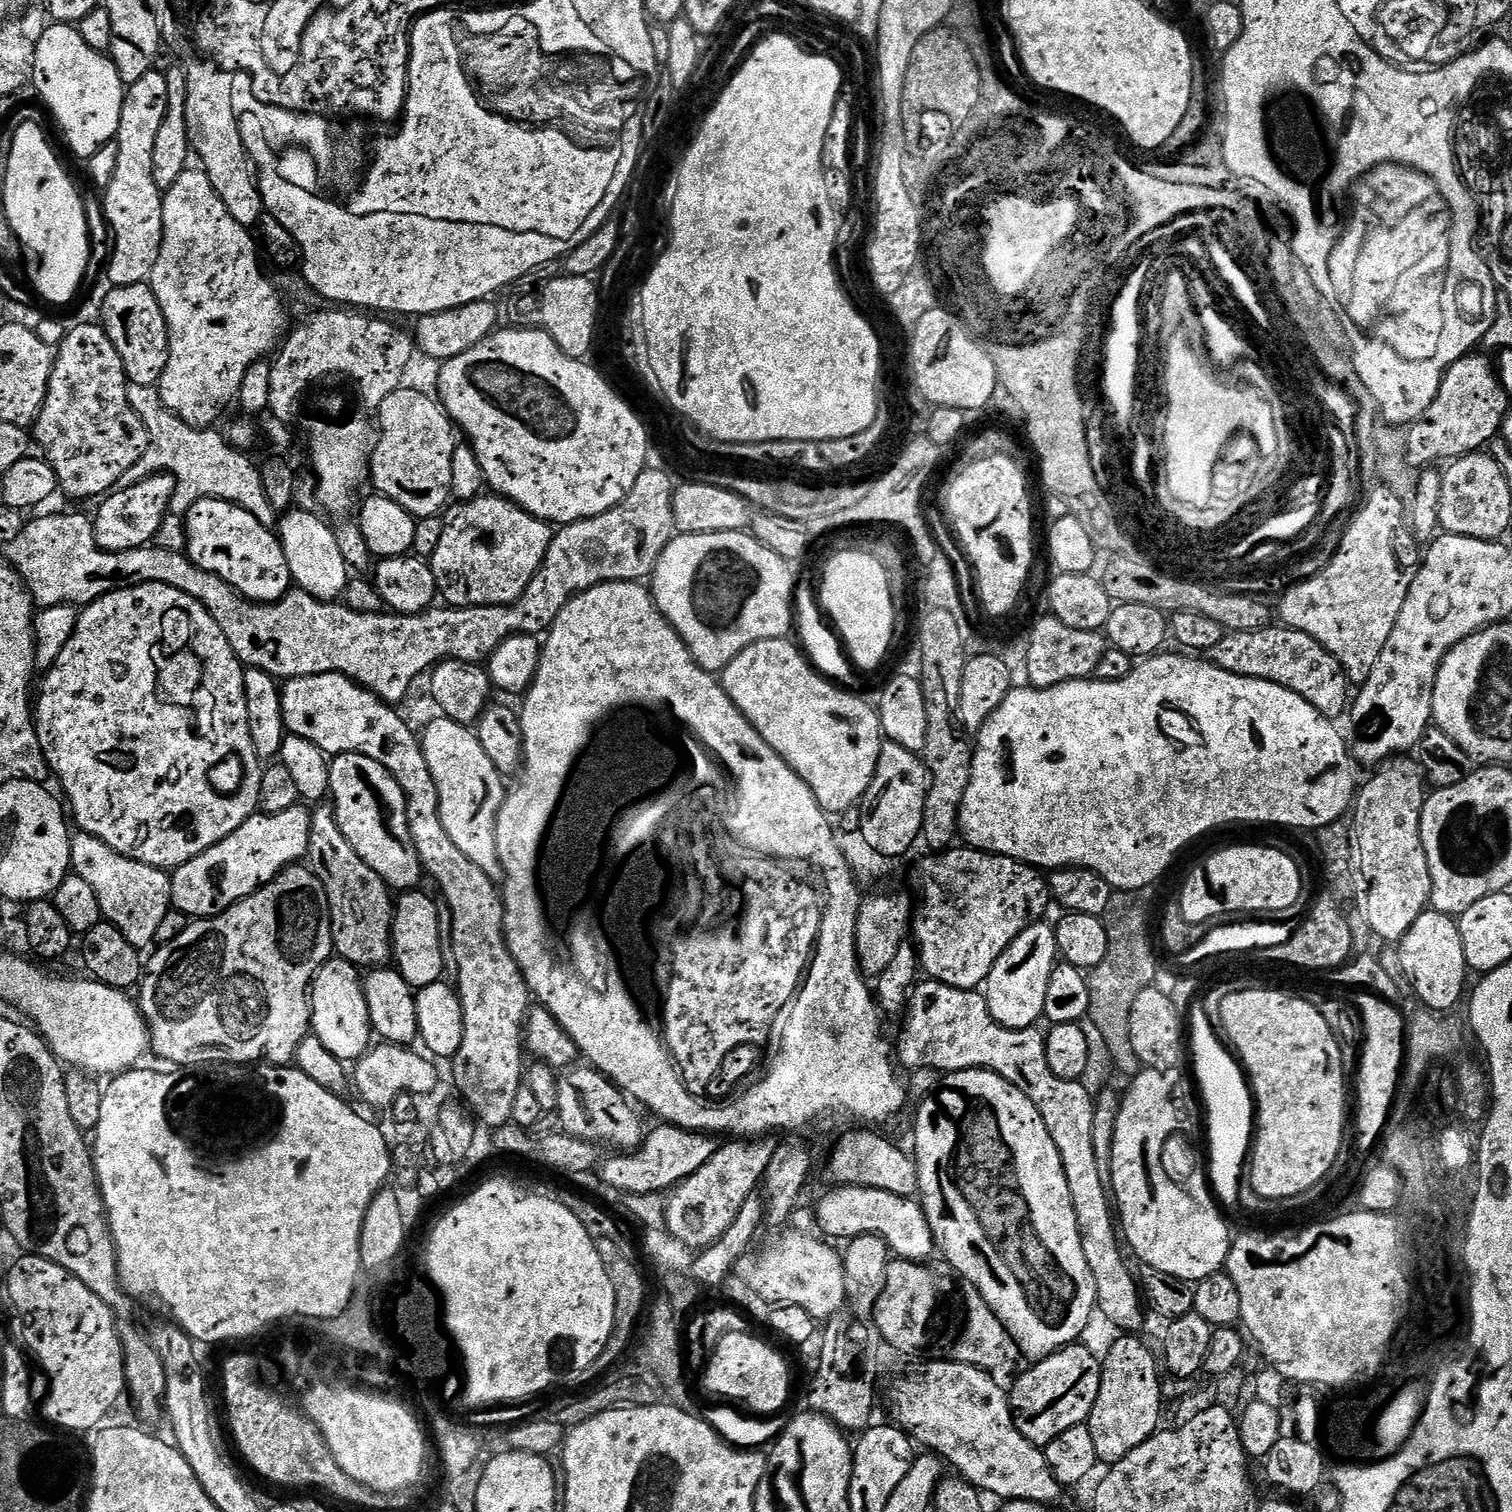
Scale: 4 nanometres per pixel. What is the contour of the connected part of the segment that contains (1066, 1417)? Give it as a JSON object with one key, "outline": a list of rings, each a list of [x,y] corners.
{"outline":[[[1083,1343],[1068,1344],[1059,1348],[1054,1354],[1050,1354],[1044,1360],[1035,1361],[1016,1380],[1016,1385],[1010,1388],[1010,1399],[1014,1426],[1029,1440],[1030,1443],[1043,1446],[1054,1442],[1058,1434],[1070,1430],[1074,1426],[1085,1423],[1088,1415],[1094,1410],[1094,1402],[1098,1398],[1098,1386],[1100,1385],[1100,1370],[1102,1360],[1095,1356],[1088,1348],[1083,1348]]]}

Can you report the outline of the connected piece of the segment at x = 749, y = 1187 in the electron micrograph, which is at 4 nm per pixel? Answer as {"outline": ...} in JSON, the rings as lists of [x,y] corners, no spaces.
{"outline":[[[772,1136],[723,1143],[694,1175],[685,1178],[669,1195],[666,1205],[667,1233],[693,1250],[703,1250],[729,1229],[746,1198],[763,1181],[779,1141]]]}

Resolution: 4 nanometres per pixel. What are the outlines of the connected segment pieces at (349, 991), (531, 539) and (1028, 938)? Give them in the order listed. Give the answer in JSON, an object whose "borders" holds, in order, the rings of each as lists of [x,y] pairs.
{"borders":[[[[339,958],[327,960],[312,977],[310,995],[312,997],[311,1031],[320,1039],[322,1046],[326,1046],[330,1054],[345,1062],[359,1060],[374,1040],[361,969],[348,960]]],[[[495,494],[453,503],[442,519],[442,539],[430,563],[443,603],[454,608],[513,604],[522,598],[526,586],[538,574],[554,535],[548,521],[534,518]]],[[[1037,922],[1022,930],[1022,934],[1002,950],[1002,958],[994,962],[988,975],[982,993],[988,1000],[990,1014],[1004,1028],[1031,1028],[1037,1023],[1036,1019],[1043,1017],[1050,974],[1058,963],[1055,927],[1044,923]]]]}

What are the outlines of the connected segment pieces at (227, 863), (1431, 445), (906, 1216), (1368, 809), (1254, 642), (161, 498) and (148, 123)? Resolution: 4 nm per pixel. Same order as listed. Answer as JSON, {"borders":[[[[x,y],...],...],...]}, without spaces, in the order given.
{"borders":[[[[297,806],[290,810],[282,810],[282,814],[257,814],[251,816],[234,834],[222,838],[210,850],[190,858],[180,868],[171,873],[172,878],[172,908],[184,913],[189,918],[207,918],[216,916],[219,912],[225,912],[231,904],[237,904],[245,900],[247,896],[253,896],[255,892],[265,886],[285,868],[303,861],[308,855],[308,843],[310,842],[311,811],[307,807]]],[[[1469,354],[1449,366],[1444,373],[1434,402],[1421,416],[1411,421],[1412,429],[1407,429],[1408,461],[1413,469],[1424,470],[1436,466],[1439,460],[1451,462],[1459,456],[1479,452],[1492,439],[1501,435],[1504,419],[1510,410],[1510,397],[1495,363],[1484,356]]],[[[836,1186],[828,1191],[832,1192],[826,1193],[816,1208],[819,1231],[825,1237],[837,1236],[841,1242],[847,1242],[853,1236],[881,1236],[893,1257],[913,1262],[928,1262],[932,1255],[937,1255],[936,1235],[930,1230],[930,1222],[919,1199],[855,1186]]],[[[1401,754],[1385,760],[1354,797],[1352,839],[1355,851],[1360,852],[1360,868],[1368,879],[1368,901],[1364,904],[1362,916],[1368,921],[1373,937],[1381,936],[1384,942],[1398,942],[1408,933],[1410,926],[1429,907],[1432,898],[1430,862],[1420,837],[1420,819],[1426,799],[1426,780],[1415,759]]],[[[1273,626],[1249,632],[1229,632],[1222,642],[1214,646],[1207,659],[1230,674],[1238,674],[1255,680],[1274,682],[1310,702],[1314,710],[1323,716],[1337,718],[1349,711],[1350,681],[1339,662],[1328,653],[1310,634],[1302,634],[1293,628]]],[[[167,474],[154,475],[121,492],[113,491],[99,501],[100,509],[94,515],[96,544],[106,552],[121,552],[151,545],[160,532],[164,519],[170,516],[176,479]]],[[[153,70],[142,74],[138,82],[127,85],[122,102],[122,118],[118,122],[115,142],[118,144],[117,166],[108,188],[103,189],[104,216],[112,227],[112,257],[108,260],[108,280],[112,288],[125,288],[135,284],[143,284],[154,270],[154,262],[158,262],[158,250],[162,246],[162,190],[154,182],[154,138],[162,126],[162,118],[166,118],[168,105],[168,77],[162,71]]]]}

